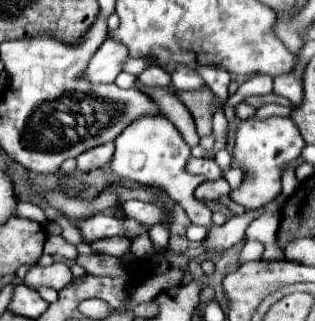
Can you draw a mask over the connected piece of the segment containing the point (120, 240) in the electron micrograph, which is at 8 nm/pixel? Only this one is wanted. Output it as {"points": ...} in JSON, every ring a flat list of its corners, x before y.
{"points":[[117,235,96,240,91,244,91,247,99,253,120,258,125,253,129,252,131,240,126,236]]}

